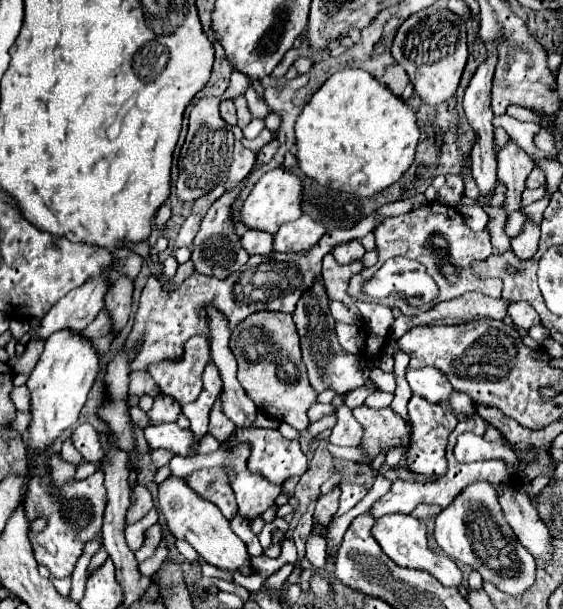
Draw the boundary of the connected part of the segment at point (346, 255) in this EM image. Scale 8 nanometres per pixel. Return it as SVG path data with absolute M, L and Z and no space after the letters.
M350 241L350 243L338 245L338 247L332 251L332 255L334 255L334 259L336 259L340 265L348 265L348 263L352 263L352 261L362 259L364 247L360 245L360 241Z

